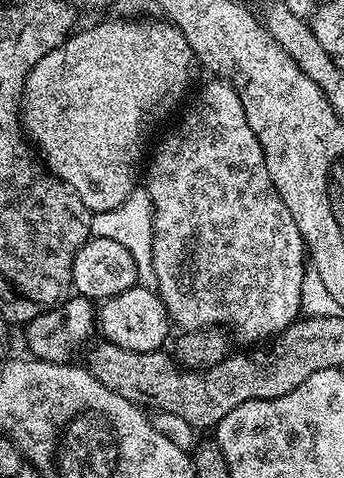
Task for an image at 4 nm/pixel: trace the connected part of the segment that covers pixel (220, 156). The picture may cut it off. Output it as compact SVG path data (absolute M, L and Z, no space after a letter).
M211 80L207 87L195 98L195 103L182 111L183 119L163 138L163 143L154 150L145 170L145 189L149 192L153 204L153 268L157 293L162 298L167 317L183 330L199 330L202 326L221 326L233 335L234 341L263 344L274 339L285 328L289 328L300 317L303 306L303 266L305 270L305 243L297 228L297 220L285 208L285 200L277 192L265 164L265 156L249 120L245 118L245 108L239 99L235 87L226 80Z

